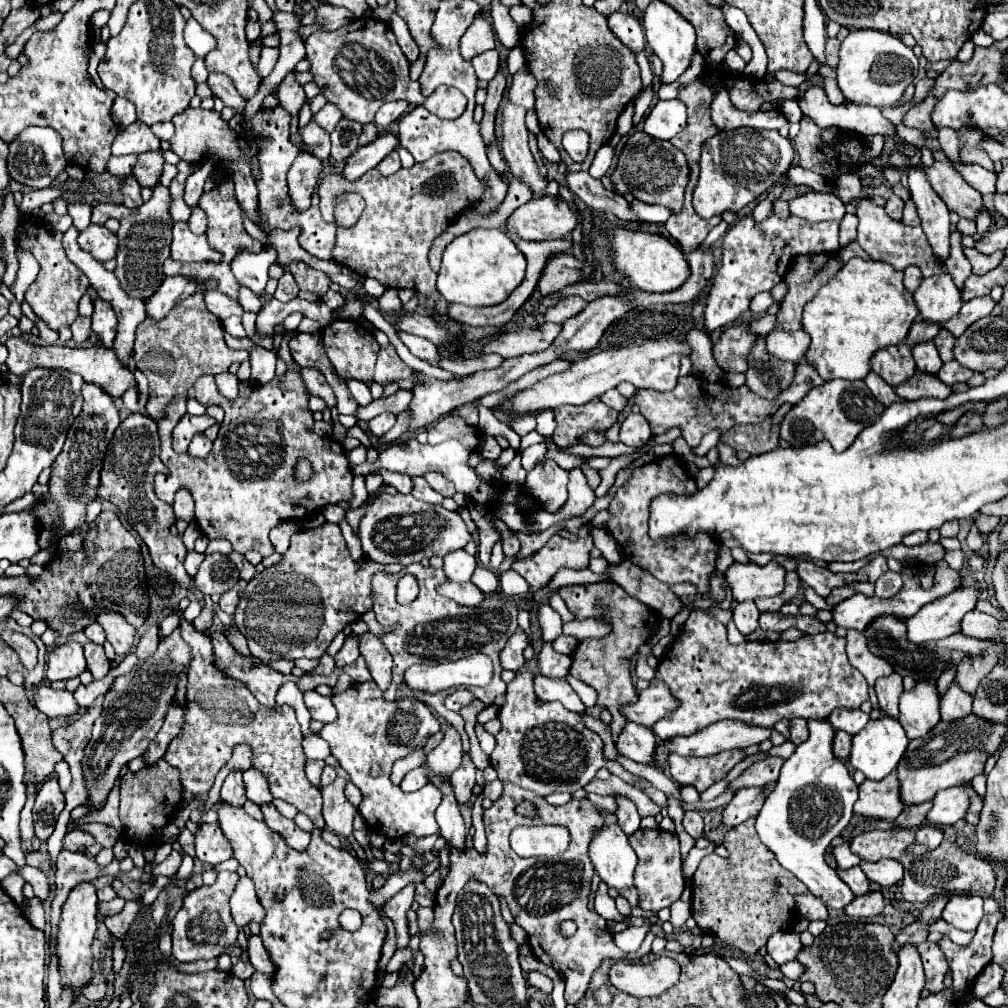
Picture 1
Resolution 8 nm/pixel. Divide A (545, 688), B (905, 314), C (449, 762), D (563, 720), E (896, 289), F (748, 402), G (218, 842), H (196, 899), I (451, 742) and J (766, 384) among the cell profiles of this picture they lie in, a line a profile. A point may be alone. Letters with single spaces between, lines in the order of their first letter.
A
B E
C I
D
F
G
H
J

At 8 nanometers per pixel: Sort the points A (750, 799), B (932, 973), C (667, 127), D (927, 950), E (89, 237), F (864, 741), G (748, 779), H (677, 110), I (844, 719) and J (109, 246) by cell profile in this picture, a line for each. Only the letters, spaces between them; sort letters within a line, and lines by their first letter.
A
B D
C H
E J
F
G
I

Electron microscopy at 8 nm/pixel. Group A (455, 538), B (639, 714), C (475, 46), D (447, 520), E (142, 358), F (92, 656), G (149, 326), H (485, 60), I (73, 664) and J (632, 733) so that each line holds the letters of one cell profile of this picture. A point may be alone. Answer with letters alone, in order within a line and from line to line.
A D
B
C
E G
F
H
I
J

